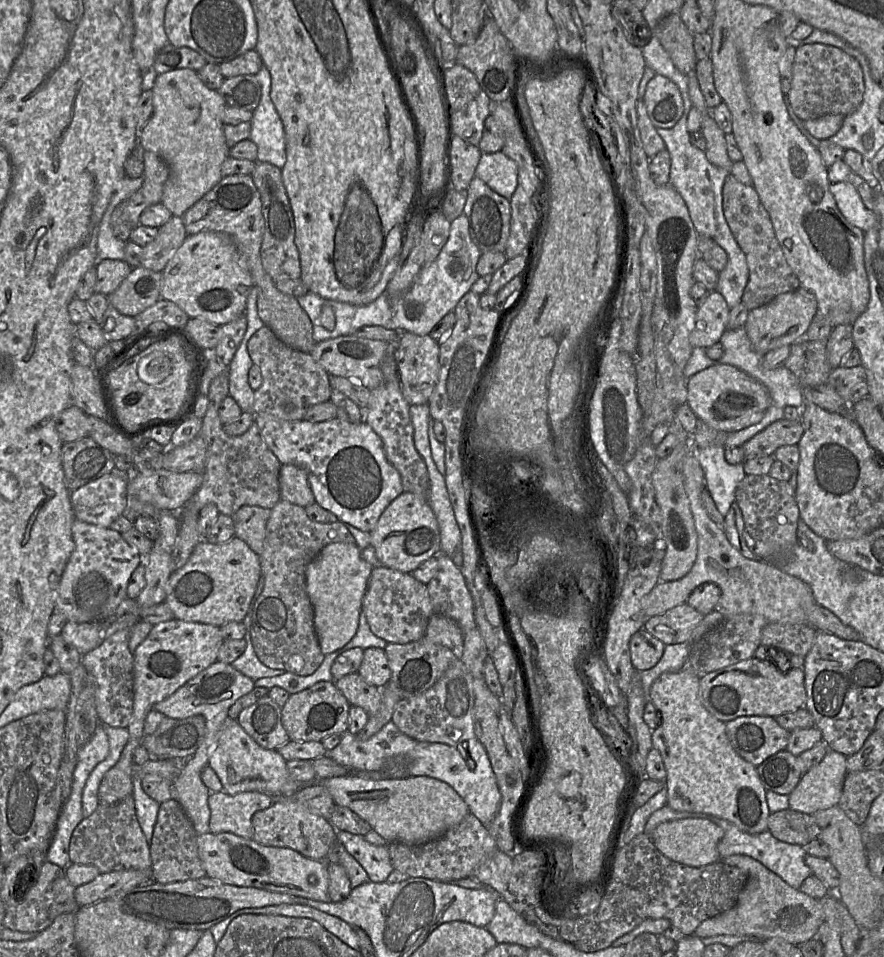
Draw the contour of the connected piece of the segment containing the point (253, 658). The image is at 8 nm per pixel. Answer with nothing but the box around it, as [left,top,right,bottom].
[232,575,285,681]

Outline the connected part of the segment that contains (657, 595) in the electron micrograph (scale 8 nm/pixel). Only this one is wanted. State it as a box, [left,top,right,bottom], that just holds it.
[642,454,816,624]

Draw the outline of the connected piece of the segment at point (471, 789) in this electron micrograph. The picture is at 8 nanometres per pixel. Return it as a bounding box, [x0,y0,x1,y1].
[325,721,501,826]

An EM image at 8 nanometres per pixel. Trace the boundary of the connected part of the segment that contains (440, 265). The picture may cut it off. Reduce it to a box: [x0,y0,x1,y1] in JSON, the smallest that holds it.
[297,214,482,343]

